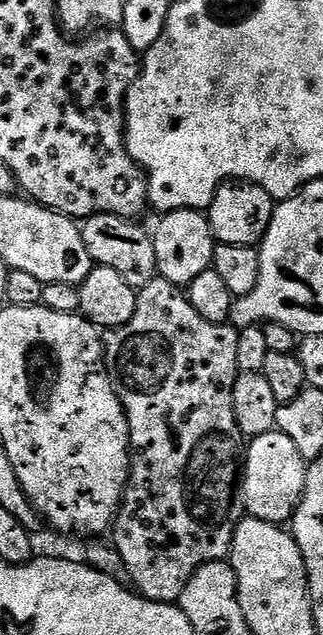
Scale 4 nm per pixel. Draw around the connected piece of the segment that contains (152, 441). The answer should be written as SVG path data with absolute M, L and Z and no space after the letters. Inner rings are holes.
M155 278L137 289L137 293L136 314L132 314L132 318L124 326L107 331L102 345L104 371L110 377L110 385L118 395L122 409L126 411L126 421L130 427L130 472L126 479L126 488L122 492L122 505L118 507L118 514L112 525L112 545L124 560L133 591L152 602L174 604L182 596L184 586L195 570L208 562L226 560L230 555L235 525L235 521L230 520L230 515L234 512L234 500L236 504L236 497L240 492L240 461L244 456L244 437L238 428L232 406L232 390L240 375L236 366L236 338L239 329L229 322L213 324L208 322L208 318L200 318L200 314L192 310L185 291L167 280Z

